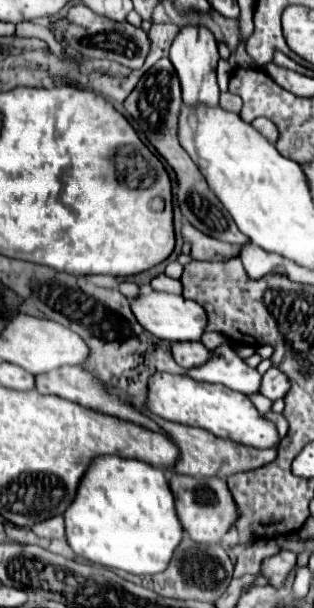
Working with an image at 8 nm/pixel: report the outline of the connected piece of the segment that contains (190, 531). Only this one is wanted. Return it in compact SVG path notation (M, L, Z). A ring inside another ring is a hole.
M173 473L169 477L171 491L175 495L175 507L177 515L183 523L185 533L199 543L215 545L221 543L225 533L229 533L231 527L235 527L237 519L241 517L239 509L235 507L235 499L231 497L231 491L227 489L227 483L219 477L189 477L189 475L177 475Z

